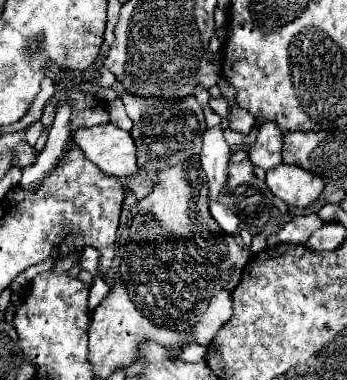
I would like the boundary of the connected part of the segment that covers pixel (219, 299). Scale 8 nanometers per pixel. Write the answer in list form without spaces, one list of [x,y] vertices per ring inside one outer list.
[[[220,290],[212,296],[212,300],[208,304],[208,310],[192,326],[188,336],[192,336],[196,342],[210,342],[210,338],[214,338],[214,334],[230,320],[230,316],[232,316],[230,292]]]

